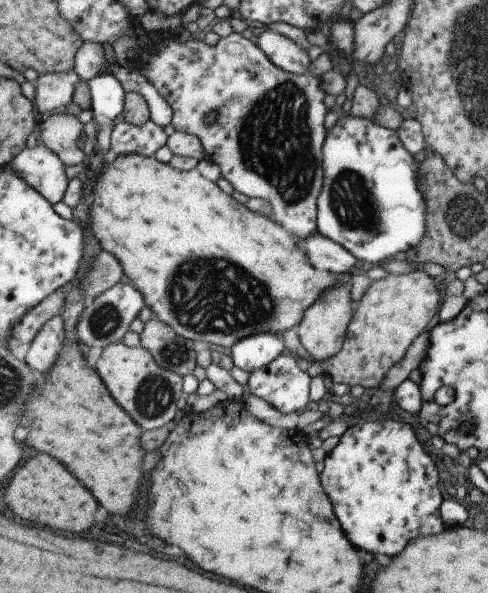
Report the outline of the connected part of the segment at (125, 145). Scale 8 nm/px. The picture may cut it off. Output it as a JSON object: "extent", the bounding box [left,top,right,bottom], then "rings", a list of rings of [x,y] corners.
{"extent":[108,118,167,156],"rings":[[[151,118],[138,126],[119,119],[110,131],[108,151],[117,153],[117,156],[121,154],[153,156],[159,147],[166,145],[167,138],[163,128]]]}

